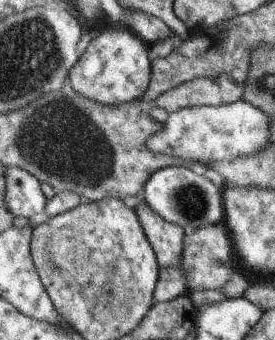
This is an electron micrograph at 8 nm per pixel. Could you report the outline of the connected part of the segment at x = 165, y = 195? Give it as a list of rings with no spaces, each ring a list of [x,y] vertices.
[[[167,167],[158,170],[144,186],[144,200],[169,222],[182,227],[185,233],[223,220],[221,188],[213,185],[199,170]]]

